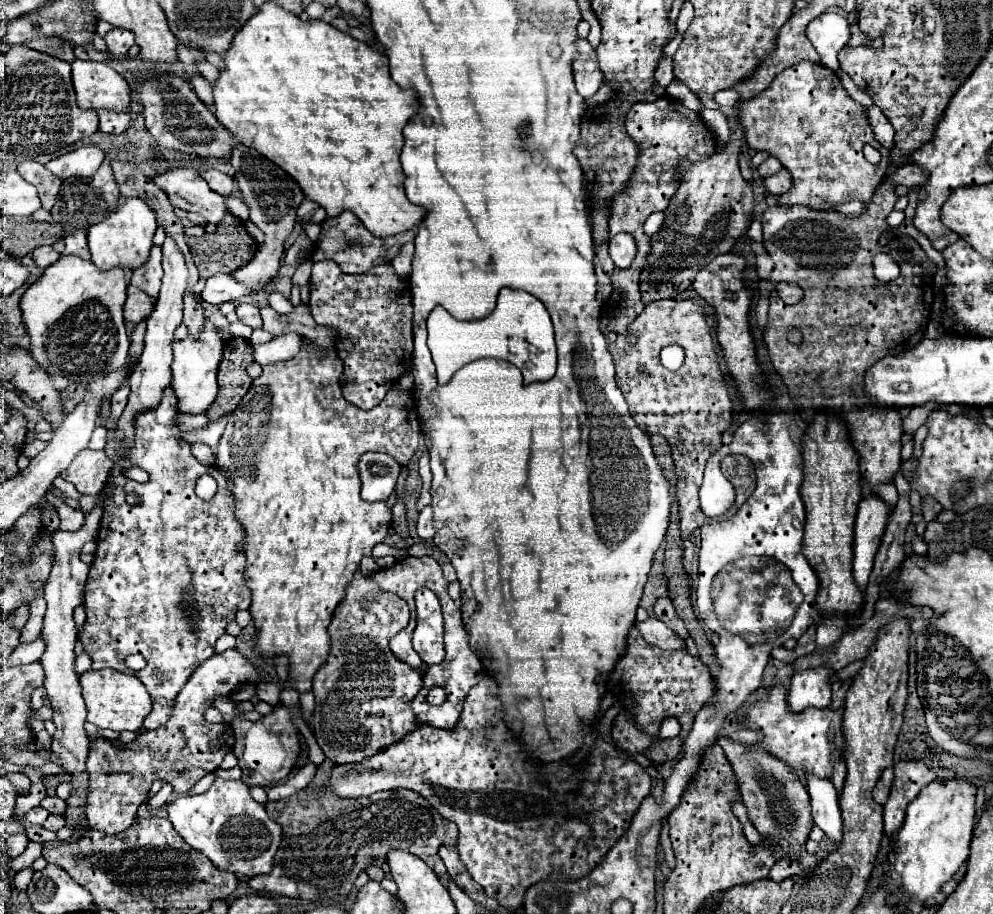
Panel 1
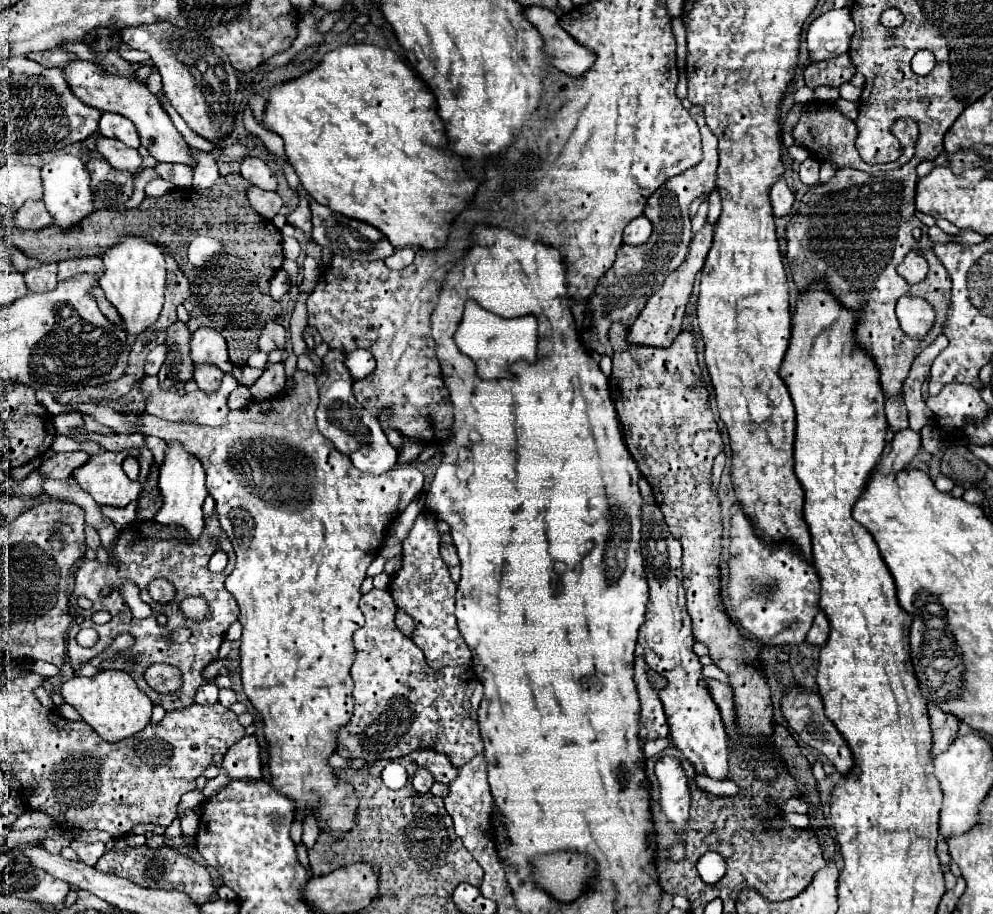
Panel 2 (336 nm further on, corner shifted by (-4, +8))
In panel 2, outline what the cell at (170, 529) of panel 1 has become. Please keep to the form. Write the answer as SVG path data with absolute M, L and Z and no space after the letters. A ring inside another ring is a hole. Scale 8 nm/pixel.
M213 515L213 517L209 517L209 519L205 521L203 535L201 535L201 539L197 539L195 543L183 543L183 541L175 539L175 535L165 535L165 531L167 531L167 527L157 525L155 521L145 521L145 523L135 521L135 523L131 523L125 531L119 533L119 539L117 539L117 545L115 545L115 551L113 551L113 559L109 561L109 565L101 565L99 561L89 561L89 559L83 559L83 561L81 561L81 567L79 567L77 577L75 577L77 583L75 583L75 591L73 591L73 595L71 595L71 605L73 605L73 609L75 609L79 615L85 617L85 621L83 621L81 625L75 625L75 627L69 629L67 653L69 653L69 663L71 663L71 667L73 667L73 673L75 673L75 671L81 669L81 665L89 663L91 659L95 659L97 655L101 655L103 651L107 651L117 635L129 633L129 635L135 639L135 645L133 645L133 647L139 647L139 649L141 649L141 651L135 655L137 663L129 663L127 659L131 657L131 653L125 651L125 653L117 653L113 659L105 659L105 661L103 661L103 667L105 667L105 669L119 669L119 671L123 669L125 673L129 673L129 675L135 679L135 683L147 693L147 697L149 697L153 703L163 705L165 711L173 711L173 709L183 709L183 707L193 705L195 689L199 689L199 685L207 683L207 681L201 677L201 671L217 657L217 651L219 651L219 647L221 647L221 643L223 643L223 633L229 629L229 625L231 625L233 621L237 621L239 607L237 607L235 597L233 597L233 595L225 589L225 585L223 585L227 573L225 573L225 571L221 571L221 573L211 573L209 567L207 567L211 555L213 555L215 551L219 551L221 547L225 547L225 553L227 553L227 557L229 557L229 565L227 565L225 569L233 569L233 567L235 567L235 553L233 553L233 549L231 549L231 543L229 543L225 531L219 527L217 515ZM209 533L213 533L213 539L217 541L217 545L213 545L211 539L207 539ZM113 561L119 563L119 567L115 567ZM159 577L163 577L163 579L167 579L167 581L171 581L171 583L175 585L177 595L175 595L175 601L173 601L173 603L159 605L159 603L155 603L155 601L149 597L149 593L147 593L147 583L151 583L153 579L159 579ZM125 581L131 581L131 583L135 583L135 585L139 587L141 599L143 599L145 603L149 603L151 609L153 609L153 615L151 615L151 617L147 617L147 619L135 619L135 617L131 615L131 611L129 611L127 603L125 603L125 599L123 599L121 593L119 593L119 587L121 587ZM105 583L111 583L111 585L113 585L113 593L111 593L109 597L101 597L101 595L99 595L99 591L101 591L101 587L103 587ZM79 597L91 599L91 603L93 603L91 609L81 609L81 607L77 605ZM185 597L201 597L201 599L205 599L207 605L209 605L207 617L201 619L201 621L185 619L183 613L181 613L181 601L183 601ZM97 609L109 611L109 613L111 613L111 621L105 623L105 625L95 625L95 623L91 621L91 615L93 615ZM159 613L165 613L165 615L169 617L169 623L167 623L165 627L159 627L157 621L155 621L155 615L159 615ZM83 627L93 627L93 629L99 633L99 641L97 641L95 647L91 647L91 649L83 649L83 647L79 647L77 641L75 641L75 633L77 633L79 629L83 629ZM179 627L189 627L189 629L193 631L193 635L189 637L189 641L185 641L185 643L181 643L181 645L171 643L171 641L167 639L167 635L169 635L171 631L177 631ZM153 663L175 665L177 669L181 669L181 673L191 673L191 679L185 677L185 679L181 681L181 689L179 689L179 695L177 695L177 697L157 693L155 689L151 689L151 687L147 685L143 673L145 673L145 669L151 667Z

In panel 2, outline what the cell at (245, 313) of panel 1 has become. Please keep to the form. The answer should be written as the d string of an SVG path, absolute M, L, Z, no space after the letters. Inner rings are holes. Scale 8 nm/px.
M269 321L259 337L259 351L271 353L273 349L285 349L287 333L277 321Z

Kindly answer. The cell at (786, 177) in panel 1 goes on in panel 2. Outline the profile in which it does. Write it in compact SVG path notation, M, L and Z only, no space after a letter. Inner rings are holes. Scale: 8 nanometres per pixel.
M805 159L799 167L799 177L803 183L807 185L815 185L819 183L819 163L813 159Z

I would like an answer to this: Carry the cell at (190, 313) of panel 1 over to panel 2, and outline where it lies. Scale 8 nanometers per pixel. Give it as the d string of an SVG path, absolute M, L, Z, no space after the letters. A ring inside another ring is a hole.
M199 365L195 369L195 383L203 393L215 393L215 389L219 389L219 381L223 381L223 371L215 365Z

